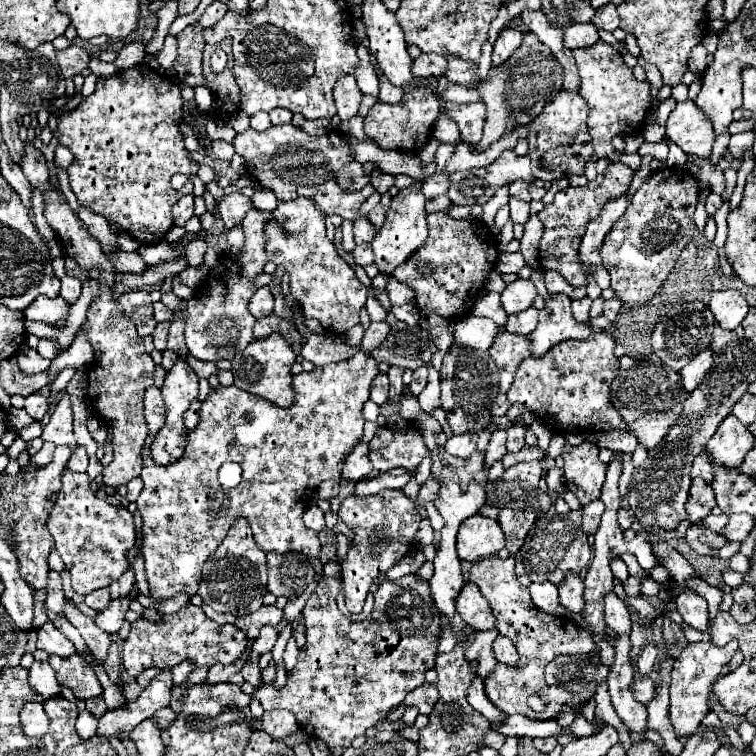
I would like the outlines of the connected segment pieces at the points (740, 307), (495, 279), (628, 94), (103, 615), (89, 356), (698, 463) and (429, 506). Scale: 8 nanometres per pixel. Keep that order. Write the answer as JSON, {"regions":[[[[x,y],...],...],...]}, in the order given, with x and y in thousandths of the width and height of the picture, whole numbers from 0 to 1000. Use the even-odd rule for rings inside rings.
{"regions":[[[[958,384],[958,386],[944,386],[939,397],[939,410],[955,434],[971,437],[987,421],[992,405],[981,386]]],[[[651,358],[647,364],[646,368],[640,376],[640,380],[646,384],[646,385],[656,385],[660,389],[664,388],[664,385],[667,385],[669,376],[668,373],[664,370],[663,362],[656,360],[656,358]]],[[[791,53],[786,61],[759,66],[759,79],[770,101],[767,124],[780,143],[778,175],[783,180],[786,201],[791,209],[802,206],[810,214],[817,214],[820,204],[815,204],[810,193],[810,183],[817,177],[841,177],[844,172],[849,172],[860,135],[857,108],[844,108],[836,93],[825,85],[823,74],[796,53]]],[[[161,788],[161,791],[151,794],[140,807],[130,810],[127,828],[132,828],[143,839],[153,839],[164,823],[169,804],[172,804],[172,788]]],[[[103,442],[101,450],[95,452],[95,458],[93,458],[90,463],[85,463],[77,474],[69,476],[69,484],[66,484],[66,489],[63,489],[63,497],[66,497],[63,505],[69,505],[82,489],[87,489],[87,487],[108,489],[108,487],[114,487],[122,476],[124,476],[124,463],[122,463],[116,447],[114,447],[111,442]]],[[[930,602],[922,603],[918,607],[913,630],[915,632],[926,630],[933,638],[937,638],[937,640],[942,643],[942,638],[944,638],[944,619],[942,619],[939,608]]],[[[563,664],[563,667],[561,667],[561,672],[563,672],[563,677],[566,677],[566,688],[569,688],[571,698],[574,698],[574,701],[582,701],[582,698],[587,696],[587,688],[585,688],[582,677],[574,672],[574,667],[571,667],[571,664]]]]}

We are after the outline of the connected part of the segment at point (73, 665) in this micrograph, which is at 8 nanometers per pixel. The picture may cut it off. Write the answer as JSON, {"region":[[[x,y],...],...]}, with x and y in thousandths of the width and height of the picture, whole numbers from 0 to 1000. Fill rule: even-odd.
{"region":[[[103,862],[90,870],[66,868],[63,876],[71,884],[77,902],[82,907],[90,907],[103,926],[127,923],[135,918],[135,907],[127,897],[122,881],[116,881]]]}

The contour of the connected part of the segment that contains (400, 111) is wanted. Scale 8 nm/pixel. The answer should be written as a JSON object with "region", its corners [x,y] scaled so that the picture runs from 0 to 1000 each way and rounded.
{"region":[[[553,111],[545,119],[540,119],[540,132],[532,132],[526,138],[511,138],[500,132],[481,159],[481,175],[489,185],[500,188],[505,196],[553,201],[561,190],[566,190],[566,183],[571,180],[579,148],[582,148],[582,132],[579,127],[574,127],[574,119]]]}

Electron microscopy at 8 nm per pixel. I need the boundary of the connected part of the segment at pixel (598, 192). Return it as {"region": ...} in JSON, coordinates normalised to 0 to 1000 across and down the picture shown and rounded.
{"region":[[[807,217],[798,230],[796,243],[788,246],[786,251],[775,249],[751,249],[743,251],[733,259],[730,270],[722,270],[722,275],[712,283],[712,288],[720,294],[720,312],[714,317],[714,352],[717,357],[733,357],[743,362],[754,378],[775,378],[775,360],[770,360],[770,349],[765,349],[765,323],[770,320],[770,307],[775,304],[775,296],[791,286],[796,272],[817,262],[828,254],[833,246],[836,235],[836,222],[825,217]]]}

